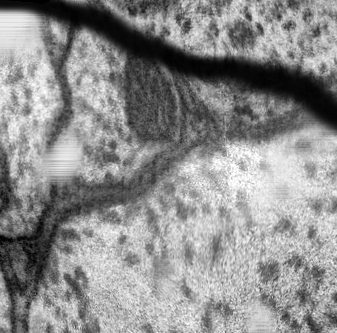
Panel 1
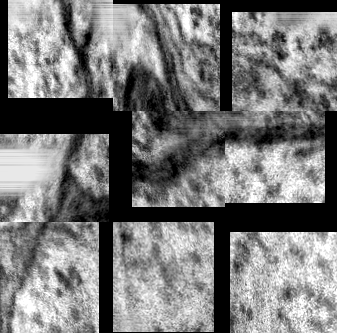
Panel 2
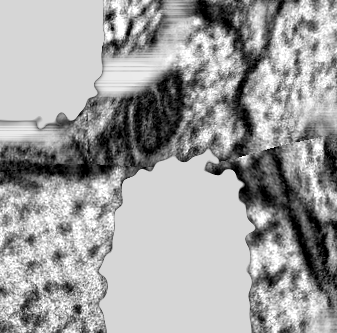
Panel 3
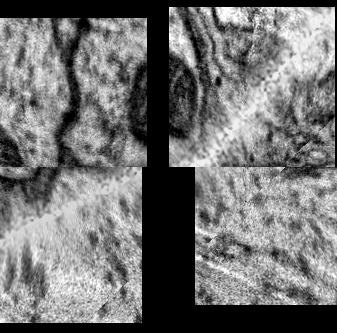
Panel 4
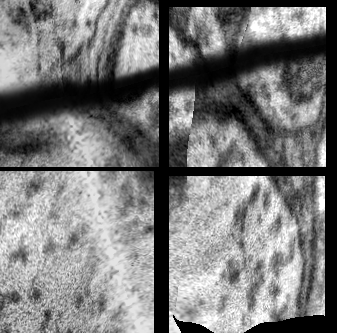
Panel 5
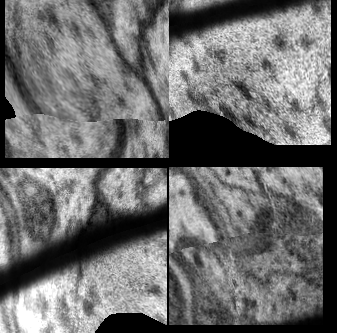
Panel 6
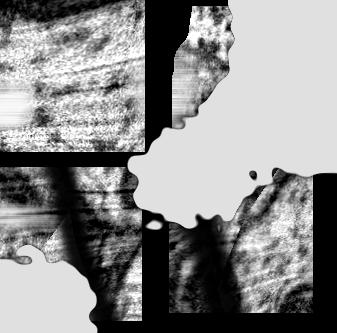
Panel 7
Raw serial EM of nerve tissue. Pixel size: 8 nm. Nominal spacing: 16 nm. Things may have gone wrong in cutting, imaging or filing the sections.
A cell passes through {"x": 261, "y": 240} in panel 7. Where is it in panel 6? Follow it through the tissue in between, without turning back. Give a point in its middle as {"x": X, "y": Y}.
{"x": 60, "y": 144}

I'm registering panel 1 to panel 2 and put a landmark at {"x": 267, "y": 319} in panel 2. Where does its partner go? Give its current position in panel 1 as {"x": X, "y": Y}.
{"x": 248, "y": 310}

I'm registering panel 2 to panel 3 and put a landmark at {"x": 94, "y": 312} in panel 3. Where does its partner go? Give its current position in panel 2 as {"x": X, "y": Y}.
{"x": 267, "y": 321}

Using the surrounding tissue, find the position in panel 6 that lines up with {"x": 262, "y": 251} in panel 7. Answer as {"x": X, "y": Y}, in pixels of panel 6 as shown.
{"x": 135, "y": 112}

